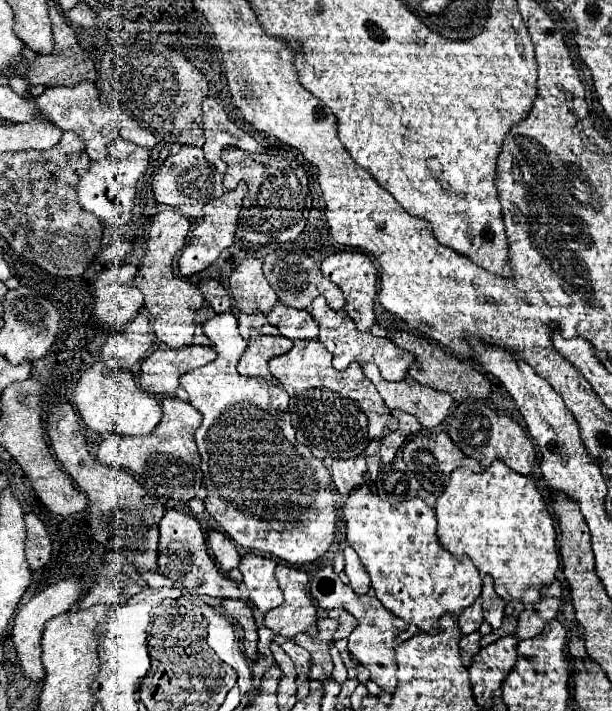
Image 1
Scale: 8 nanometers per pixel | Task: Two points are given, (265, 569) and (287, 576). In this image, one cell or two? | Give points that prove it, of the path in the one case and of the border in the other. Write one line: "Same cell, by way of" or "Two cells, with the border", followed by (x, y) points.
Two cells, with the border (264, 614), (280, 607), (284, 603), (284, 595), (275, 575), (275, 569), (278, 565)

